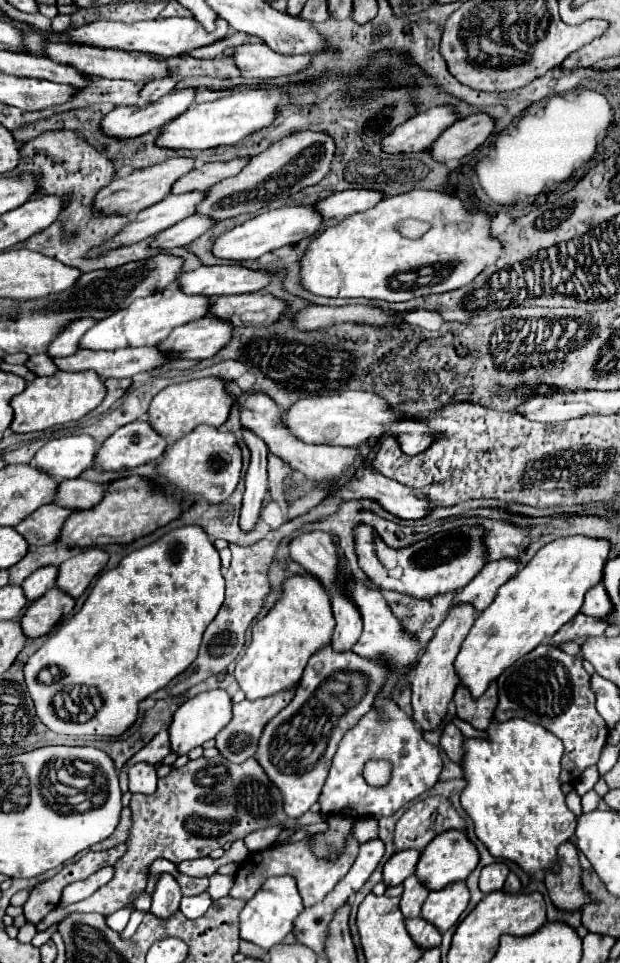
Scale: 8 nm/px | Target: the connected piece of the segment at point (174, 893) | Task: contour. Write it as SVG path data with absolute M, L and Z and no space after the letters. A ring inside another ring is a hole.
M162 873L162 877L156 883L156 891L152 895L150 913L158 919L168 919L178 911L180 899L182 899L182 893L176 879L170 873Z

